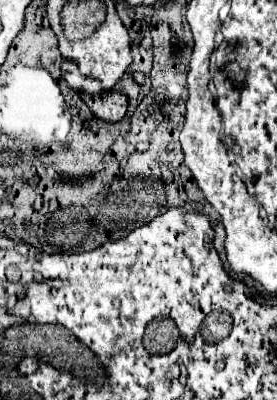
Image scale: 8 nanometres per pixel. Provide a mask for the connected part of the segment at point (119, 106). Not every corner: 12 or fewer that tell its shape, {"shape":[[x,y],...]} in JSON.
{"shape":[[121,92],[85,94],[83,102],[105,122],[119,122],[127,112]]}

